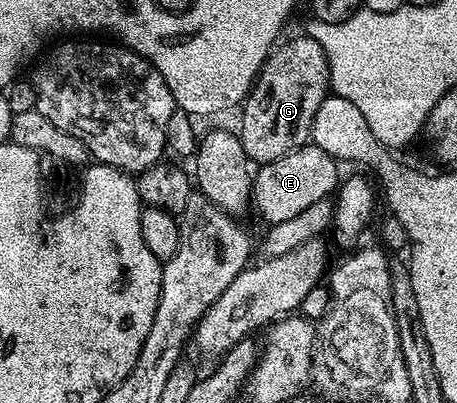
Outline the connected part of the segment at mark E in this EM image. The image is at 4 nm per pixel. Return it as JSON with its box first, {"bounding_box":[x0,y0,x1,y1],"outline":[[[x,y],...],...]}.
{"bounding_box":[252,145,339,224],"outline":[[[306,145],[270,163],[260,164],[253,177],[252,206],[266,219],[266,224],[290,220],[303,209],[308,209],[321,198],[330,198],[339,186],[338,160],[332,159],[323,149]]]}

